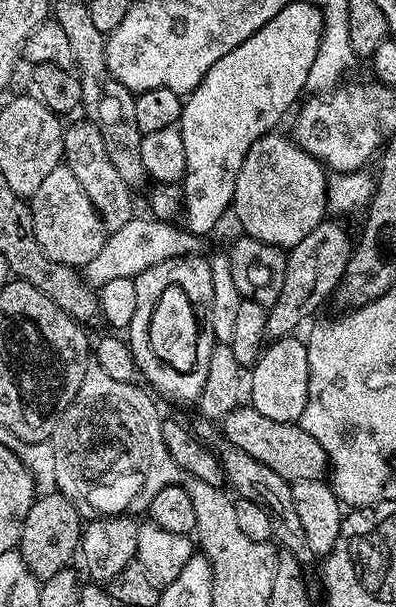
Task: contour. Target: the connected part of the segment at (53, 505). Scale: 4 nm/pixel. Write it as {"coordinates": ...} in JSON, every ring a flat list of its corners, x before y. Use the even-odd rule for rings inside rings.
{"coordinates":[[51,490,47,496,39,495,28,510,16,550,24,558,30,573,40,582,45,582,55,574,60,574,60,570,71,567,70,559,73,556,75,559,82,542,83,527,84,516,78,505,73,504,63,492]]}

